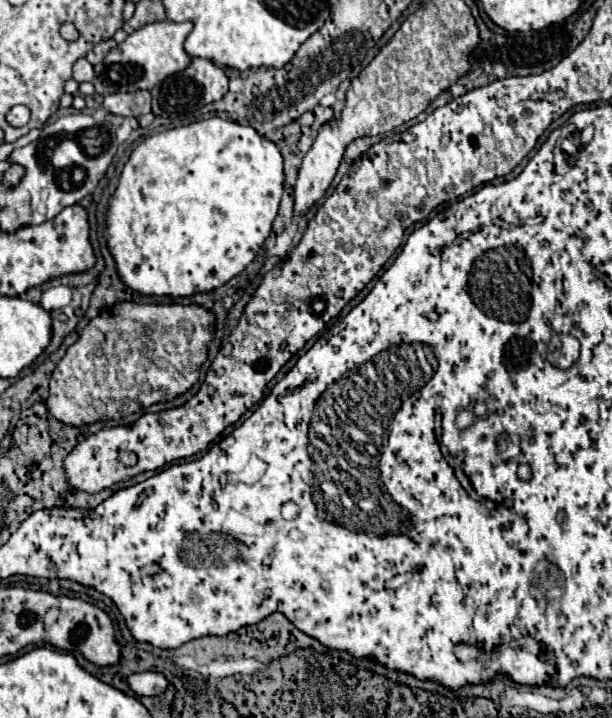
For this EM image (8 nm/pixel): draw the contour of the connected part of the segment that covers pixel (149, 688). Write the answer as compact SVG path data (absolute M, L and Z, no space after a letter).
M134 673L128 677L128 685L136 695L160 695L168 687L168 679L162 673Z

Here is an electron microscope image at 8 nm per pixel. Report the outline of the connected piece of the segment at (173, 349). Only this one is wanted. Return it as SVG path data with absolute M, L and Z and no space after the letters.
M122 301L94 317L80 339L68 347L62 361L52 371L50 395L46 399L46 409L64 425L84 427L96 421L122 419L154 403L166 403L184 395L200 377L200 367L208 357L208 347L214 339L214 313L202 305L162 305L146 303L138 305L132 301Z

